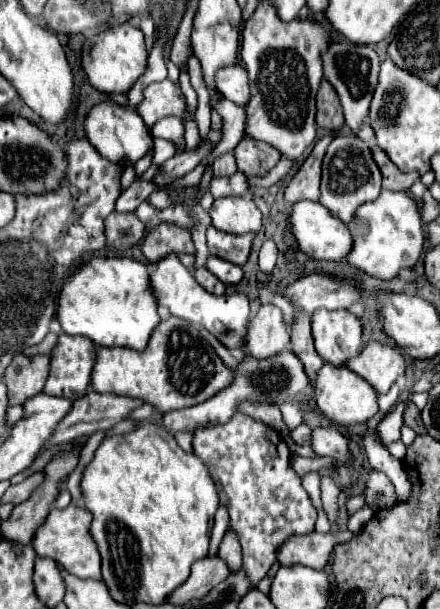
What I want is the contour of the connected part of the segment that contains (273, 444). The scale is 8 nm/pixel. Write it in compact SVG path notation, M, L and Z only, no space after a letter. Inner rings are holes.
M236 412L226 424L198 428L192 446L218 482L220 500L230 512L230 526L242 544L242 568L250 582L258 584L276 562L278 548L286 538L314 532L318 510L290 466L292 454L278 430L242 412Z

